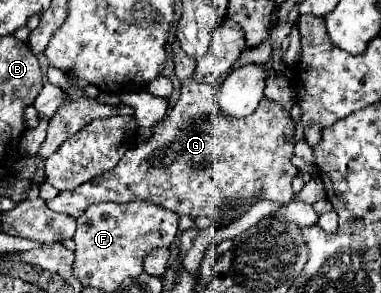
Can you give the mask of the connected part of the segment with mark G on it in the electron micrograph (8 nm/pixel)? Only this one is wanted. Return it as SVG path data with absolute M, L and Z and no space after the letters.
M174 42L174 66L176 76L182 82L180 98L168 112L168 116L160 122L154 136L148 142L136 144L132 150L128 150L128 154L124 154L124 158L112 170L108 170L108 174L100 174L100 178L92 178L92 182L86 182L84 186L78 186L72 192L60 192L56 198L48 200L46 202L48 208L78 218L90 204L126 203L142 198L152 204L174 210L180 216L192 214L192 216L208 216L212 220L226 218L226 222L232 222L234 218L250 210L252 200L272 200L276 204L288 204L292 200L292 180L298 174L298 170L290 162L290 156L294 154L294 126L290 116L276 102L264 98L258 110L254 112L258 116L252 114L248 118L228 120L220 114L216 98L218 86L202 84L192 78L196 70L196 60L188 58L180 50L178 42Z

